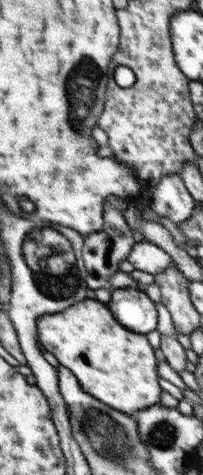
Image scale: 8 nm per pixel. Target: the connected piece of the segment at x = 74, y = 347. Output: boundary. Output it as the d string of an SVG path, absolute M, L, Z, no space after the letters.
M86 297L63 311L42 315L36 327L37 343L42 350L50 351L62 367L77 377L81 389L105 406L134 416L160 403L162 389L154 349L145 334L123 327L107 304Z

